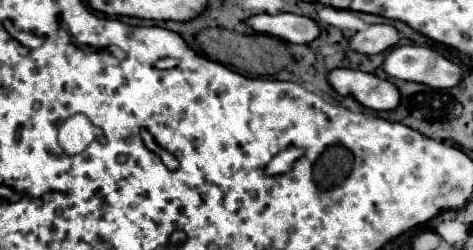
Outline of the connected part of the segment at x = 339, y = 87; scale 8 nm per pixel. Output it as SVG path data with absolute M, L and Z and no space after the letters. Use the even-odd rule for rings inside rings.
M331 70L327 74L327 82L339 96L353 96L365 108L395 110L401 102L399 90L391 82L361 70Z

